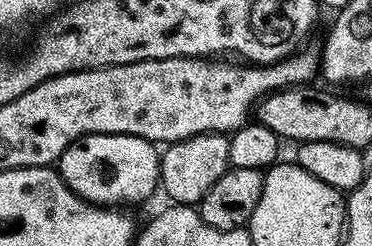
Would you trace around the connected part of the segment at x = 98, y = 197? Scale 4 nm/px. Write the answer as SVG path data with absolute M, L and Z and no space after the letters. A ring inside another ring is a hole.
M85 135L71 145L56 164L62 179L81 199L99 205L130 205L140 203L160 187L160 151L147 139L135 135Z

